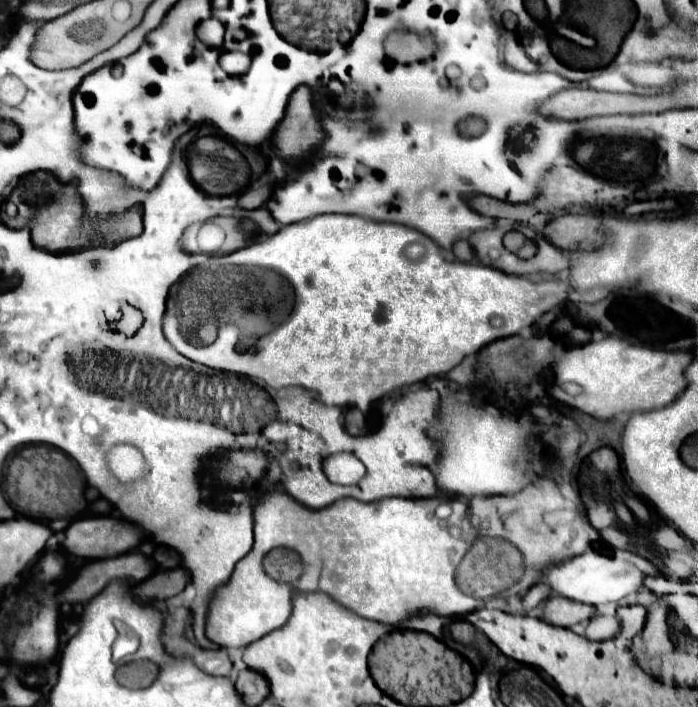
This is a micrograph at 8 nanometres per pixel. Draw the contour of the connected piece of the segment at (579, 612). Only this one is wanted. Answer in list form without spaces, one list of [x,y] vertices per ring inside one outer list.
[[[550,596],[544,602],[544,616],[542,620],[554,626],[562,626],[562,628],[570,628],[578,622],[584,622],[592,616],[592,610],[586,604],[578,604],[572,602],[564,596]]]

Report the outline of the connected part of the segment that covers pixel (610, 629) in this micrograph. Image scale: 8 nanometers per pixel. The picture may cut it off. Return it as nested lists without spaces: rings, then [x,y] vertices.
[[[598,615],[592,618],[585,629],[585,637],[591,641],[604,641],[617,636],[620,624],[610,618],[614,616]]]

